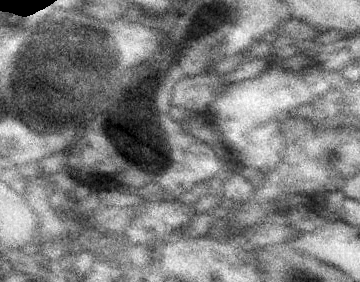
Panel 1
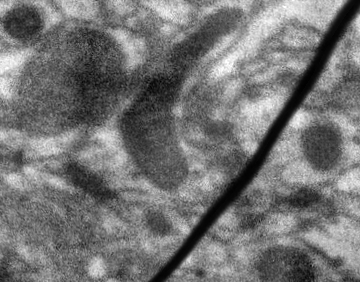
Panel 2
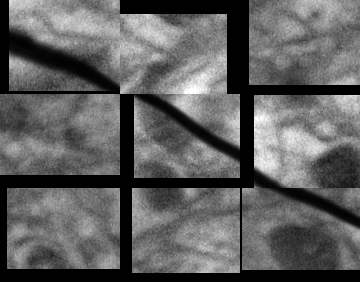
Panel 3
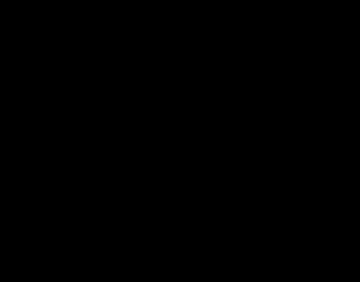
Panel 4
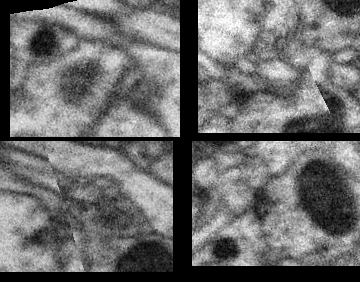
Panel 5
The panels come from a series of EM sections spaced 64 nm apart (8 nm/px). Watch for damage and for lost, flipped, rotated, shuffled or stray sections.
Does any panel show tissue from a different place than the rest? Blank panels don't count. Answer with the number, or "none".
none

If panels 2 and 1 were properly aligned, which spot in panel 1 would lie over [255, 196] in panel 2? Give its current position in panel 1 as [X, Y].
[270, 207]

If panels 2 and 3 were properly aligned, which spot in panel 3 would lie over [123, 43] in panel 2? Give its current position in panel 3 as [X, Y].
[117, 49]

